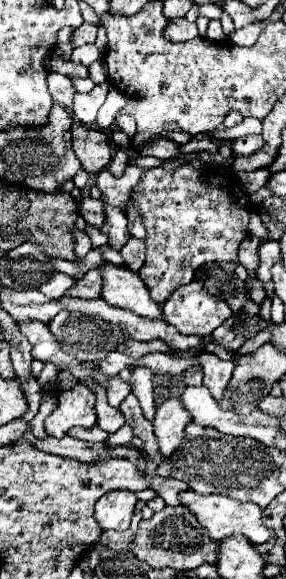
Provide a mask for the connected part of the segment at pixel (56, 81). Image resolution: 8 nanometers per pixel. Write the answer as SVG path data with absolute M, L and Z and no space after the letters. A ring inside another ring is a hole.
M50 72L50 74L48 74L48 88L50 88L52 100L54 100L56 104L64 106L66 110L72 108L74 96L76 96L76 88L74 88L74 82L72 82L68 76Z

